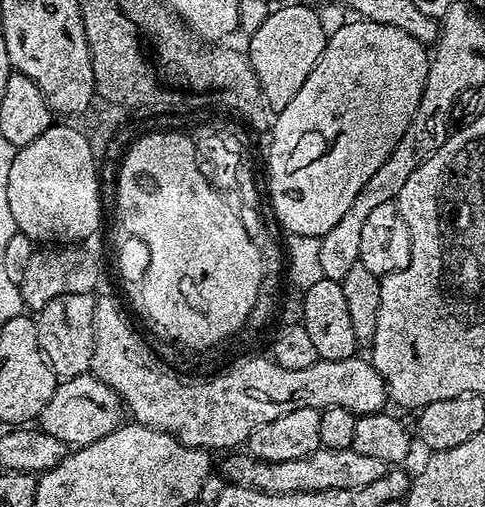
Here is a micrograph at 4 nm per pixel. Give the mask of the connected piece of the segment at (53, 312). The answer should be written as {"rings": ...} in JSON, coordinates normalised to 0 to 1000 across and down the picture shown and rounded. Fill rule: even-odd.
{"rings":[[[146,576],[105,592],[72,625],[78,682],[124,750],[171,742],[190,724],[196,609],[198,584],[190,576]]]}

